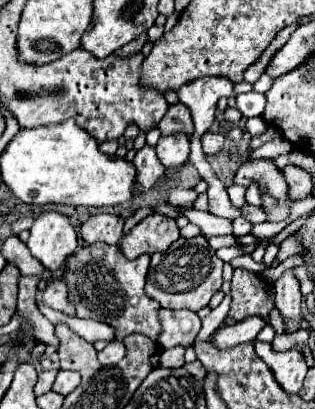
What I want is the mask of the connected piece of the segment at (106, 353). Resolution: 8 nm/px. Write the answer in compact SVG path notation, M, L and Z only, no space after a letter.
M110 340L110 342L106 344L106 348L104 348L102 352L98 352L98 360L100 360L100 364L104 364L104 366L112 366L112 364L120 362L120 358L124 358L124 354L126 354L124 344L122 344L120 340Z

